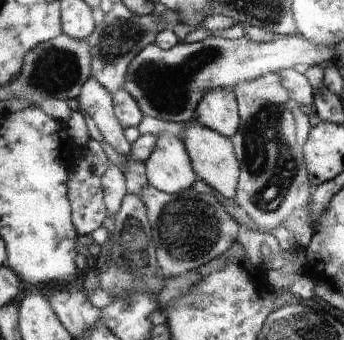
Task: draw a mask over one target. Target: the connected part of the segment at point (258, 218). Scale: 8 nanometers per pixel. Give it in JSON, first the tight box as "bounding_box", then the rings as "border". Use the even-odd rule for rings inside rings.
{"bounding_box":[230,73,311,233],"border":[[[278,73],[261,76],[260,79],[241,83],[233,89],[240,117],[240,126],[237,133],[230,138],[239,164],[239,179],[234,202],[248,214],[250,220],[258,226],[261,233],[279,230],[282,224],[296,214],[310,198],[311,182],[306,178],[306,163],[302,160],[302,150],[298,148],[294,136],[294,118],[286,108],[288,90]]]}

